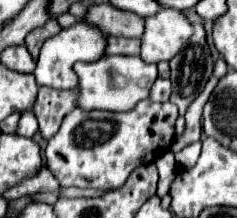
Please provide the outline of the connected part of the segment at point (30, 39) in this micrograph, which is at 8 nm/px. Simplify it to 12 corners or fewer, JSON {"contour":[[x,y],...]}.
{"contour":[[54,18],[26,36],[28,52],[38,58],[42,44],[60,32]]}

